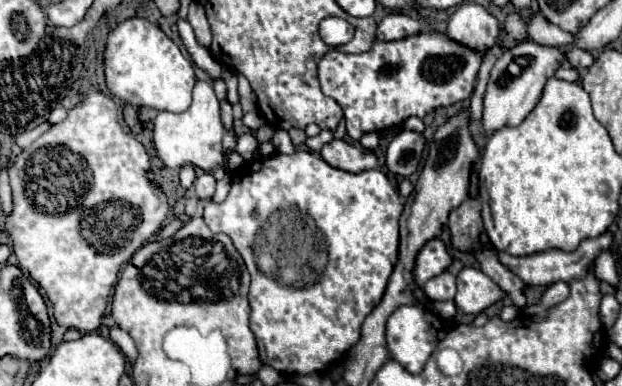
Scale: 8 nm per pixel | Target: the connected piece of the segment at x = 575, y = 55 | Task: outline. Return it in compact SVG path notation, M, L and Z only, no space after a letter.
M571 48L567 52L567 60L573 68L589 68L595 62L591 52L585 52L585 50L579 50L579 48Z

